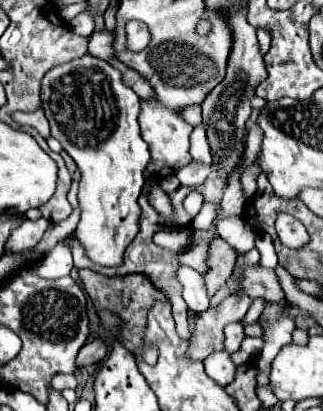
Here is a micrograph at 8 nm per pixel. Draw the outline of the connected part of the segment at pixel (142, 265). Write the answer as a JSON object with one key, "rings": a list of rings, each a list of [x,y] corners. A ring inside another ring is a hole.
{"rings":[[[180,186],[178,190],[174,190],[170,194],[170,200],[172,200],[172,206],[174,206],[174,216],[172,220],[166,220],[162,218],[158,212],[154,212],[154,208],[148,204],[148,198],[142,194],[140,196],[140,208],[142,208],[142,214],[140,214],[140,230],[136,234],[136,238],[132,240],[132,244],[128,246],[126,250],[126,256],[124,256],[124,264],[120,268],[96,268],[100,274],[106,274],[106,276],[126,276],[126,274],[134,274],[134,272],[142,272],[146,274],[154,286],[158,290],[162,290],[164,294],[170,296],[170,302],[172,302],[172,314],[174,314],[174,320],[176,320],[176,330],[182,338],[190,338],[190,332],[188,332],[188,306],[186,302],[182,300],[182,284],[176,280],[176,266],[178,262],[174,260],[174,252],[170,250],[164,250],[164,248],[158,248],[154,242],[152,242],[152,234],[158,232],[160,228],[162,230],[184,230],[186,226],[190,226],[190,220],[192,216],[184,210],[182,202],[184,198],[190,194],[190,188],[188,186]]]}

